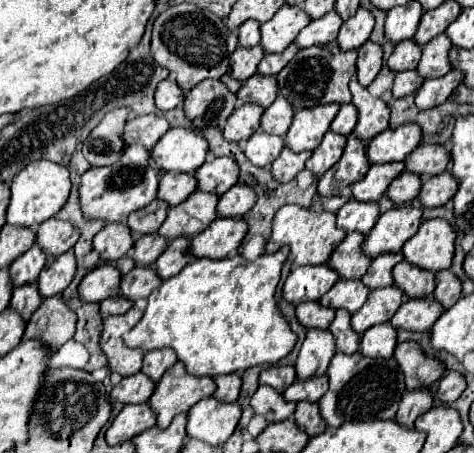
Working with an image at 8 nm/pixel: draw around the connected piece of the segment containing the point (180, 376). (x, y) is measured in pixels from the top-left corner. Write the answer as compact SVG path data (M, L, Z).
M183 364L171 366L163 378L155 384L151 398L147 400L155 418L157 428L167 428L173 416L187 412L199 400L211 396L215 390L215 382L199 376L191 376L185 372Z

